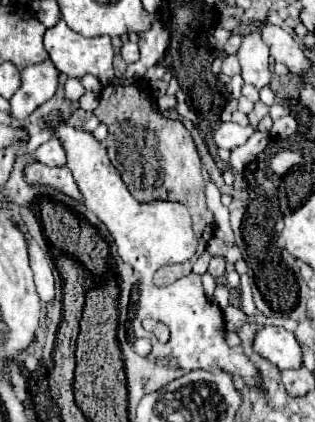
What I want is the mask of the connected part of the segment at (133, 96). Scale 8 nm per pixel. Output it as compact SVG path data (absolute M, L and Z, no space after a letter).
M137 84L133 86L105 86L99 96L99 106L89 112L95 114L109 128L107 148L115 148L117 164L123 182L135 200L147 204L151 200L175 200L189 208L193 230L199 240L197 256L203 254L207 242L213 238L213 214L205 206L205 180L201 174L201 158L193 144L191 134L181 122L169 120L159 114L149 94Z

